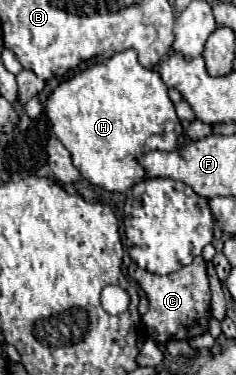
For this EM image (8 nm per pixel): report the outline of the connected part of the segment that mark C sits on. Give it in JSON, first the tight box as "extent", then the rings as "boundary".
{"extent":[129,257,209,343],"boundary":[[[195,257],[191,265],[181,267],[169,275],[153,275],[135,263],[129,265],[129,275],[141,285],[149,299],[149,311],[143,315],[143,323],[147,331],[155,337],[155,341],[165,343],[169,339],[191,339],[201,335],[209,327],[209,285],[207,285],[207,271],[203,257]]]}

